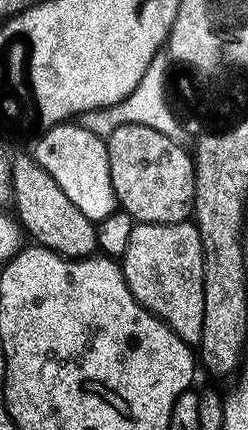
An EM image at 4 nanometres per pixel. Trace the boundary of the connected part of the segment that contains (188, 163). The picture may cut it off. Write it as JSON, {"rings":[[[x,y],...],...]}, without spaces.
{"rings":[[[124,122],[105,139],[111,188],[115,188],[118,207],[129,213],[134,223],[175,224],[192,215],[196,178],[194,155],[179,143],[177,138],[169,138],[141,122]]]}

